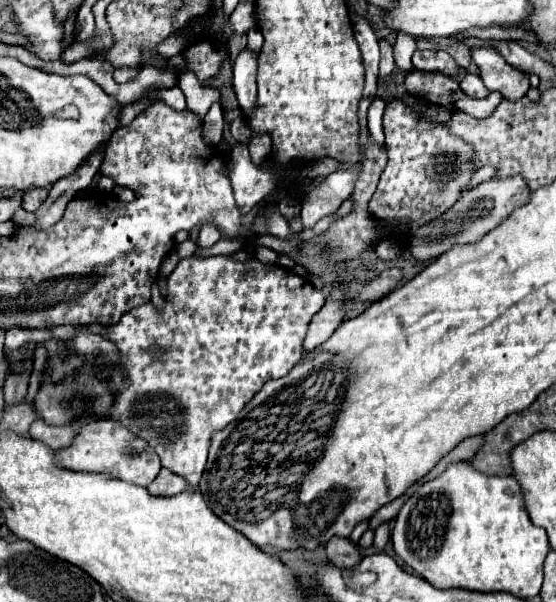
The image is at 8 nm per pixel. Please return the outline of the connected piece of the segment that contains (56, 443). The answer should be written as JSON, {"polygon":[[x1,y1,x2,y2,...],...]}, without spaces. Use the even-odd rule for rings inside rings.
{"polygon":[[37,419,31,429,29,429,29,435,37,441,43,441,45,445,49,445,51,449,65,449,73,443,73,437,75,437,75,429,73,427,51,427,51,425,45,425,45,421]]}

